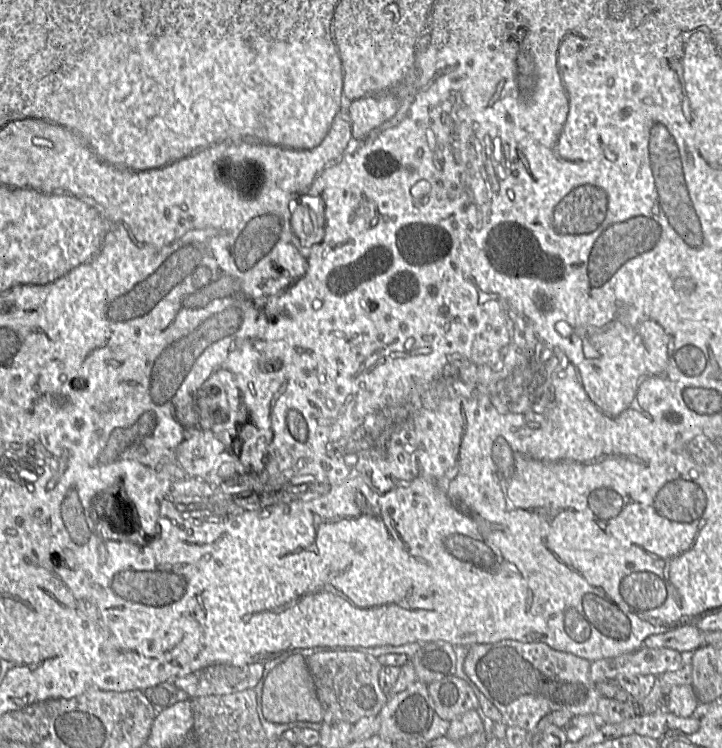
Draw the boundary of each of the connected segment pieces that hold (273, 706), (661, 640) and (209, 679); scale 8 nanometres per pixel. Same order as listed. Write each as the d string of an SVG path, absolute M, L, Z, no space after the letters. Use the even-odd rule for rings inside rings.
M302 654L288 656L269 672L264 681L260 710L271 723L323 722L324 710L317 696L307 659Z
M686 623L670 631L648 636L642 647L669 648L690 654L704 645L704 632L694 623Z
M254 663L246 666L233 666L225 664L214 664L197 670L186 676L173 680L174 685L185 691L190 698L207 695L226 695L245 689L253 689L264 671L264 663Z

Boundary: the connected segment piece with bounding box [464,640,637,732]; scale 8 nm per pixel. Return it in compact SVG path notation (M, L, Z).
M502 640L497 643L474 644L468 648L464 671L480 692L499 710L507 726L517 726L527 732L533 731L539 721L553 711L569 712L573 716L593 715L600 724L618 723L637 714L637 703L622 703L603 696L590 678L587 659L572 653L552 649L542 642Z

